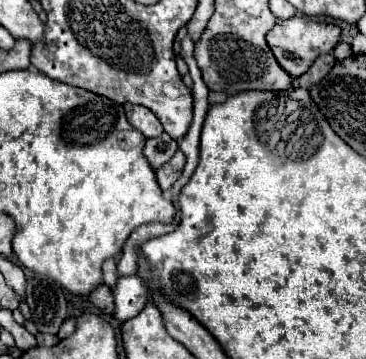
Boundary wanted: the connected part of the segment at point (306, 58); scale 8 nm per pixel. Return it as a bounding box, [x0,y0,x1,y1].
[266,16,340,78]

